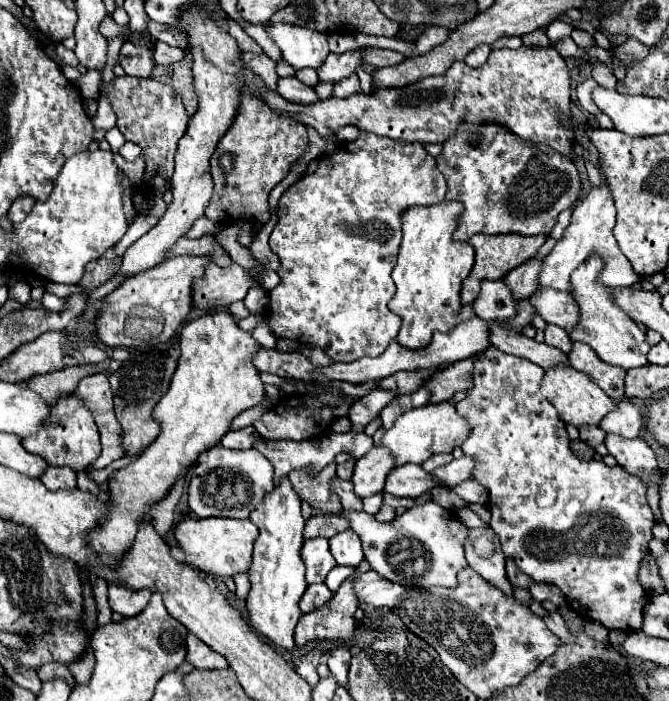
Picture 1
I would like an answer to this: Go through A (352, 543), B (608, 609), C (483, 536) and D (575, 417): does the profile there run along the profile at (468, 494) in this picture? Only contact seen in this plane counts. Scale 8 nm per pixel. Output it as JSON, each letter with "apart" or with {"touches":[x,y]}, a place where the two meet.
{"A":"apart","B":{"touches":[484,487]},"C":"apart","D":"apart"}

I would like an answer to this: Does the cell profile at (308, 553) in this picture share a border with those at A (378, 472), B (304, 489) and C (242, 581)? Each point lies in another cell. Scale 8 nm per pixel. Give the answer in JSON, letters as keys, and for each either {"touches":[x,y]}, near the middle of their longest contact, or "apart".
{"A":"apart","B":"apart","C":"apart"}

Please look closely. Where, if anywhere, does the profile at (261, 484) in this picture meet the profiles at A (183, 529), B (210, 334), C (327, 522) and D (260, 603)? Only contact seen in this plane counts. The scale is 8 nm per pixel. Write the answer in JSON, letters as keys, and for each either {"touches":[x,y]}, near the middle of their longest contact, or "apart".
{"A":{"touches":[221,516]},"B":{"touches":[205,450]},"C":"apart","D":{"touches":[260,499]}}

